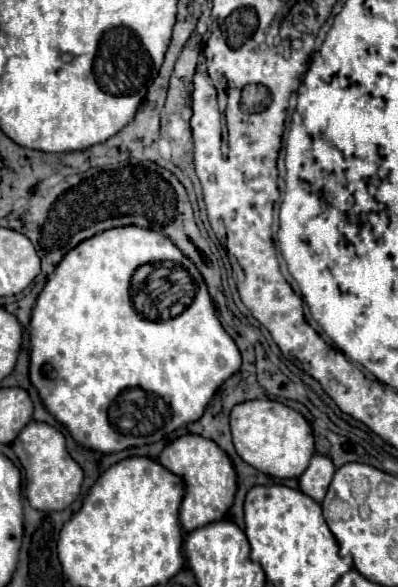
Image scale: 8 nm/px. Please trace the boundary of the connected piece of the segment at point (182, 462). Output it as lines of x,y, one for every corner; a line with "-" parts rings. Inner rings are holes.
200,435
178,437
160,453
158,463
166,467
170,473
178,475
186,487
186,493
180,505
180,523
184,531
194,531
198,527
224,519
224,515
228,513
234,501
236,471
230,459
226,457
226,453
222,453
222,449
214,445
214,441
204,439

